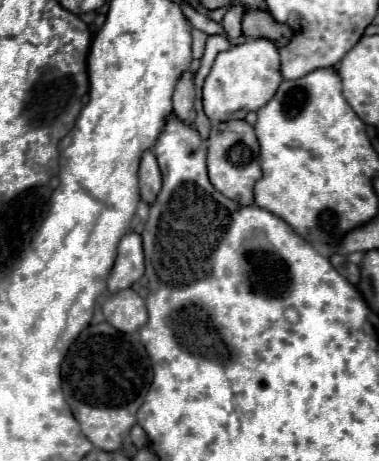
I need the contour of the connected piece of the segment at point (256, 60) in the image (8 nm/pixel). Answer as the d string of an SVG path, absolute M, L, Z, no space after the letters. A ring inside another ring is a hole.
M246 39L246 43L218 53L202 87L204 113L210 121L242 119L244 113L264 107L274 97L280 83L280 55L274 43L270 43L270 39Z

